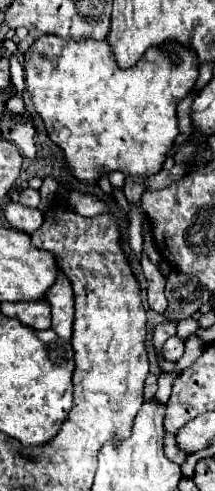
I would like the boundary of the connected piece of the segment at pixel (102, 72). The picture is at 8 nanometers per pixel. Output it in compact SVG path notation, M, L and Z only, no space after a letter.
M56 36L38 38L24 56L24 72L26 72L26 88L34 102L38 116L44 122L44 128L50 140L60 146L64 154L64 162L74 180L82 184L98 184L102 174L110 174L120 170L126 176L154 176L162 170L162 162L178 134L176 124L176 104L188 96L196 78L198 64L196 56L188 48L174 48L174 52L182 58L178 66L170 64L168 52L162 48L150 48L138 64L128 70L118 68L112 60L110 46L106 40L62 40Z

